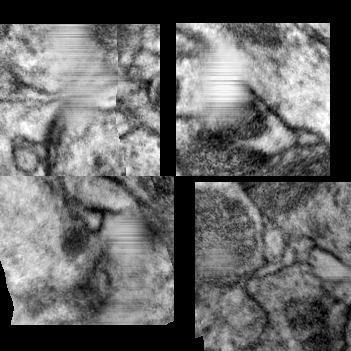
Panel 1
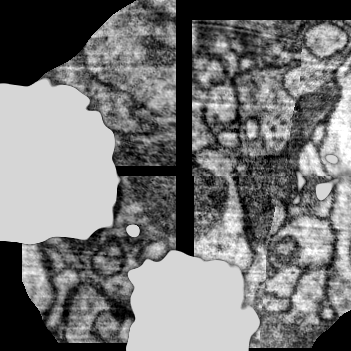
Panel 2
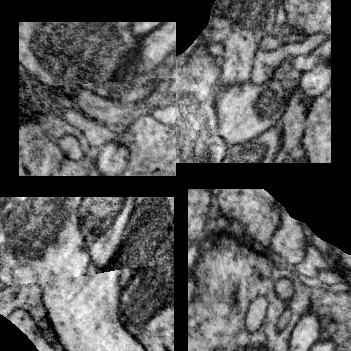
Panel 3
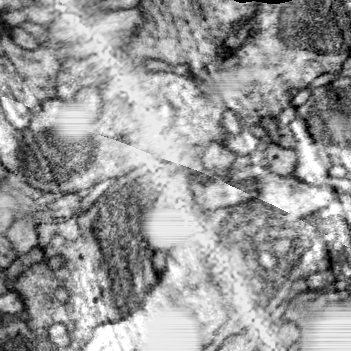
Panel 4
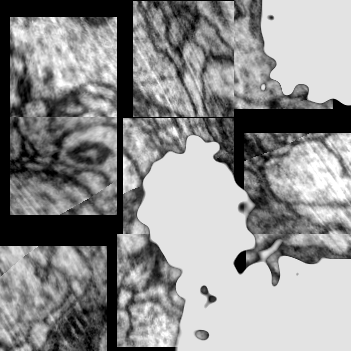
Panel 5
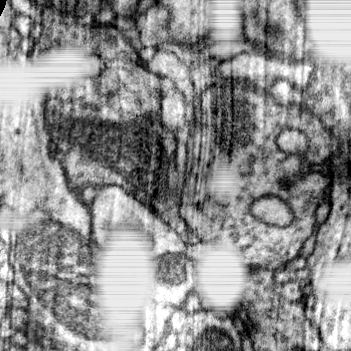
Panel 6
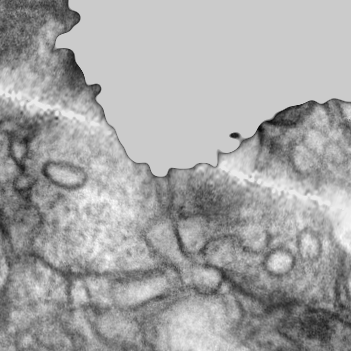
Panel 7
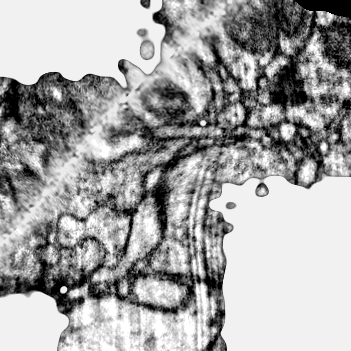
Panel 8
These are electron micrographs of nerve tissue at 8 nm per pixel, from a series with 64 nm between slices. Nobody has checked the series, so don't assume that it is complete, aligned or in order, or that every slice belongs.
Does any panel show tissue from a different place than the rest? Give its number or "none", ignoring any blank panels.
5

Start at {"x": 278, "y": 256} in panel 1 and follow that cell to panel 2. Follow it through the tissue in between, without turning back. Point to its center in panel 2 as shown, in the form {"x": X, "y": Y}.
{"x": 217, "y": 163}

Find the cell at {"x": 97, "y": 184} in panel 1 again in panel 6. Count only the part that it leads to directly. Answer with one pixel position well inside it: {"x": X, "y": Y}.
{"x": 283, "y": 90}

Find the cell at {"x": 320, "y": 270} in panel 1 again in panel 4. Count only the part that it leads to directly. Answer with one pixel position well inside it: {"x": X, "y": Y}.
{"x": 24, "y": 235}

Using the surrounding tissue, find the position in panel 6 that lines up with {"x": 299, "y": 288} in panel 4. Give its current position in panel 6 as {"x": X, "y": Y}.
{"x": 17, "y": 302}

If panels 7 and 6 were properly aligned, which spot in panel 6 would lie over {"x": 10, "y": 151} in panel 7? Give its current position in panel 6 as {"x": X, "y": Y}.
{"x": 314, "y": 248}

